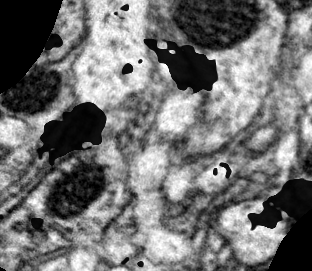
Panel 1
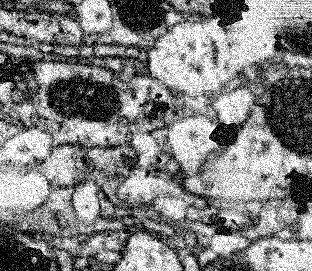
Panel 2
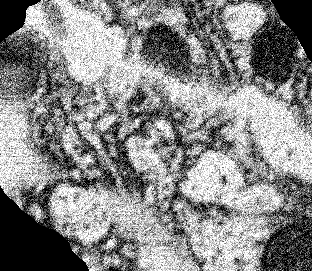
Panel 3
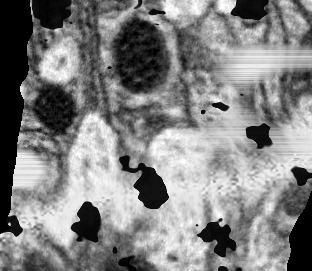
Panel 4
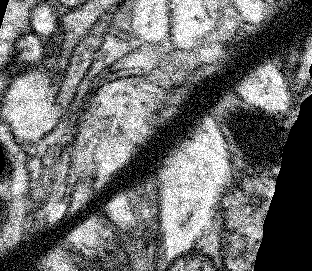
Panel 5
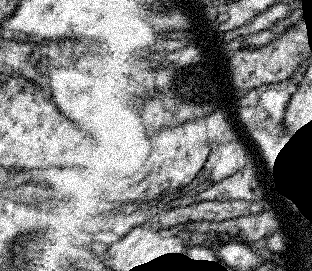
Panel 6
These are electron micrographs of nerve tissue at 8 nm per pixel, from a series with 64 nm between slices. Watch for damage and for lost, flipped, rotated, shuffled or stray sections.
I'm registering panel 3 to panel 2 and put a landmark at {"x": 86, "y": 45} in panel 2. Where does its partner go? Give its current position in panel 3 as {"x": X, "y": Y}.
{"x": 218, "y": 29}

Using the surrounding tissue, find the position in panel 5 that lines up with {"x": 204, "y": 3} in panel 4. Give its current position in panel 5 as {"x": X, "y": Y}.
{"x": 179, "y": 35}

